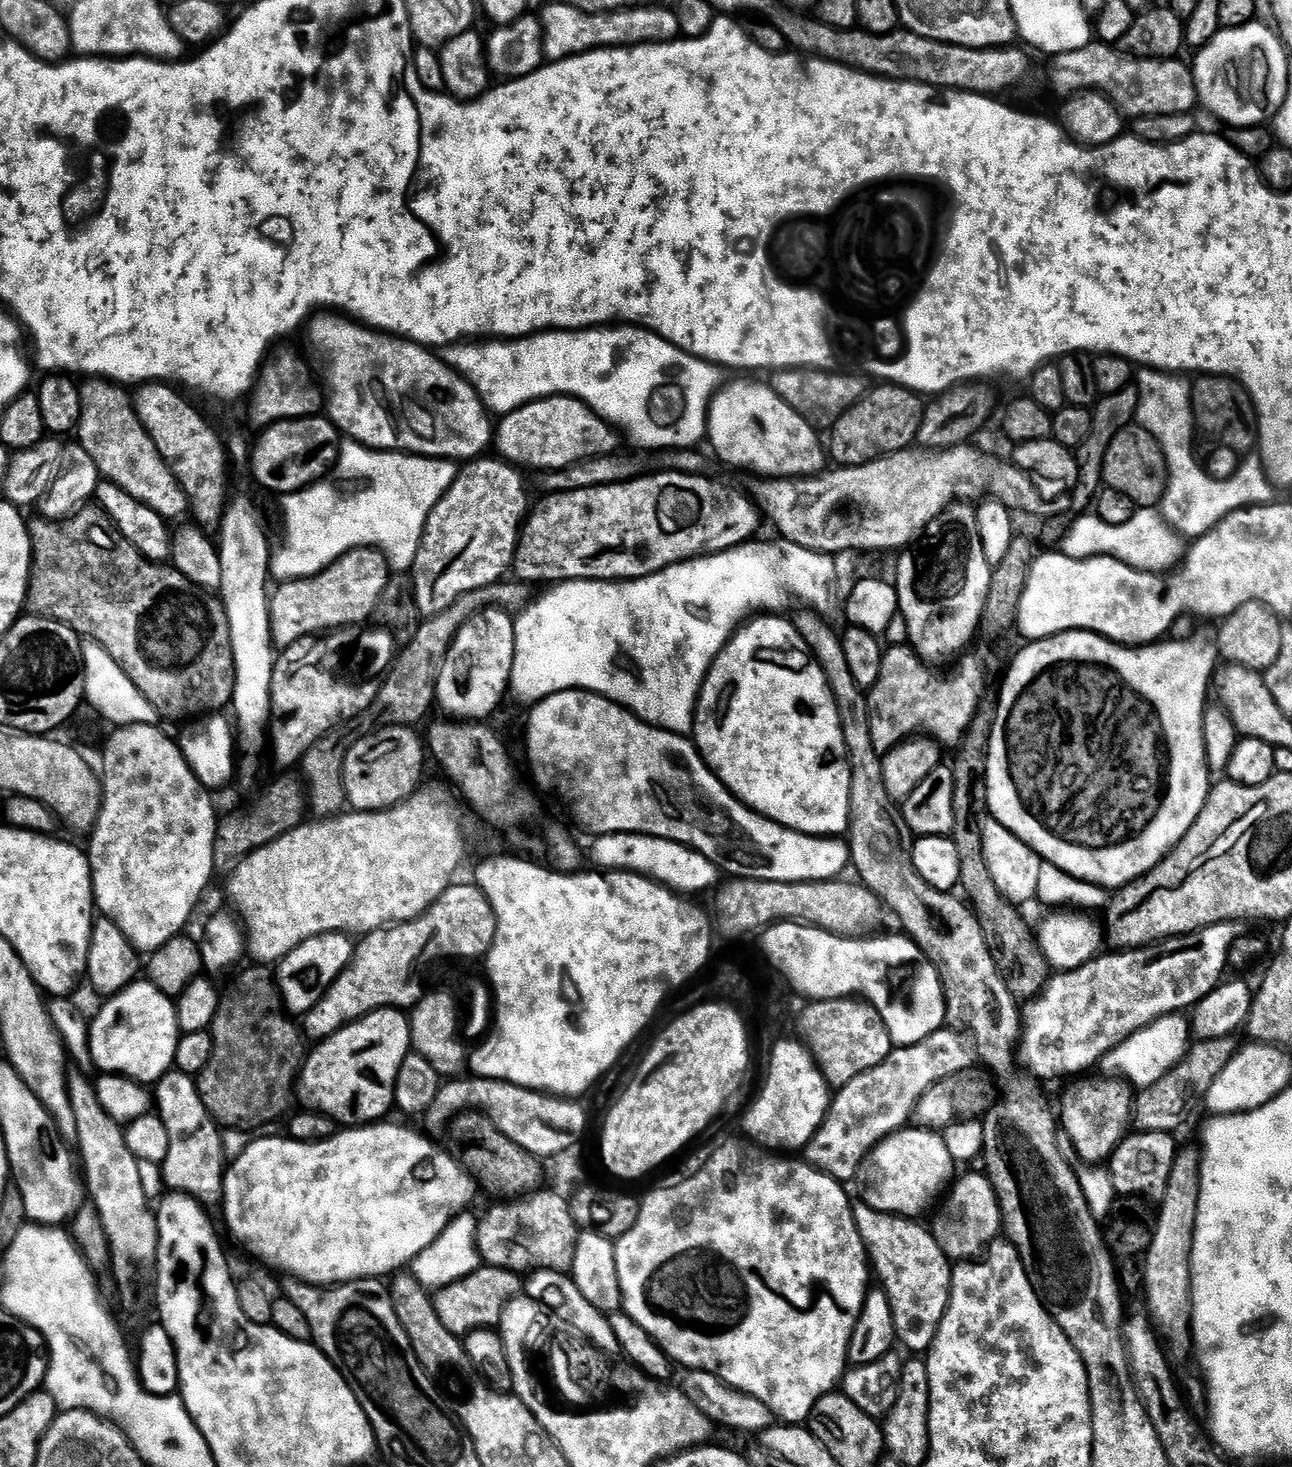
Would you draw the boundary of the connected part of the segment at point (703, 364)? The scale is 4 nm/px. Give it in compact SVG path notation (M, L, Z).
M643 326L553 330L538 332L535 336L521 336L518 340L492 338L487 342L457 342L439 349L438 355L472 385L489 413L507 414L547 396L574 396L594 409L613 428L623 435L625 432L640 448L695 449L699 445L696 443L705 439L708 430L708 405L722 387L721 369L717 365L691 356Z

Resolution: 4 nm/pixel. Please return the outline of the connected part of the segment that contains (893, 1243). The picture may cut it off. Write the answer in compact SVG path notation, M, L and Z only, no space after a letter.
M856 1202L850 1208L852 1220L868 1253L871 1271L880 1279L883 1295L892 1312L896 1340L912 1354L927 1353L936 1337L936 1328L948 1308L948 1290L952 1285L952 1269L947 1256L934 1242L931 1231L907 1216L891 1216Z

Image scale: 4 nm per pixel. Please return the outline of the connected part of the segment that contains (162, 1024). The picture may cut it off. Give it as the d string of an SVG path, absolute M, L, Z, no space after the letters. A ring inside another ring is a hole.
M140 978L122 989L117 996L107 997L101 1004L104 1005L101 1006L100 1013L90 1020L87 1055L100 1067L101 1073L128 1076L145 1086L155 1085L156 1081L162 1079L173 1067L176 1047L182 1035L180 1024L176 1021L173 997L166 995L146 978Z

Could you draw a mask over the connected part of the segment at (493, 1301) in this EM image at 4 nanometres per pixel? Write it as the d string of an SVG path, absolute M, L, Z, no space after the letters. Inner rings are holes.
M481 1266L474 1272L446 1286L435 1289L431 1297L434 1310L446 1326L446 1330L457 1334L467 1334L475 1328L492 1328L499 1325L500 1315L509 1307L511 1296L520 1292L521 1277L514 1272L507 1272L505 1268L489 1268Z

